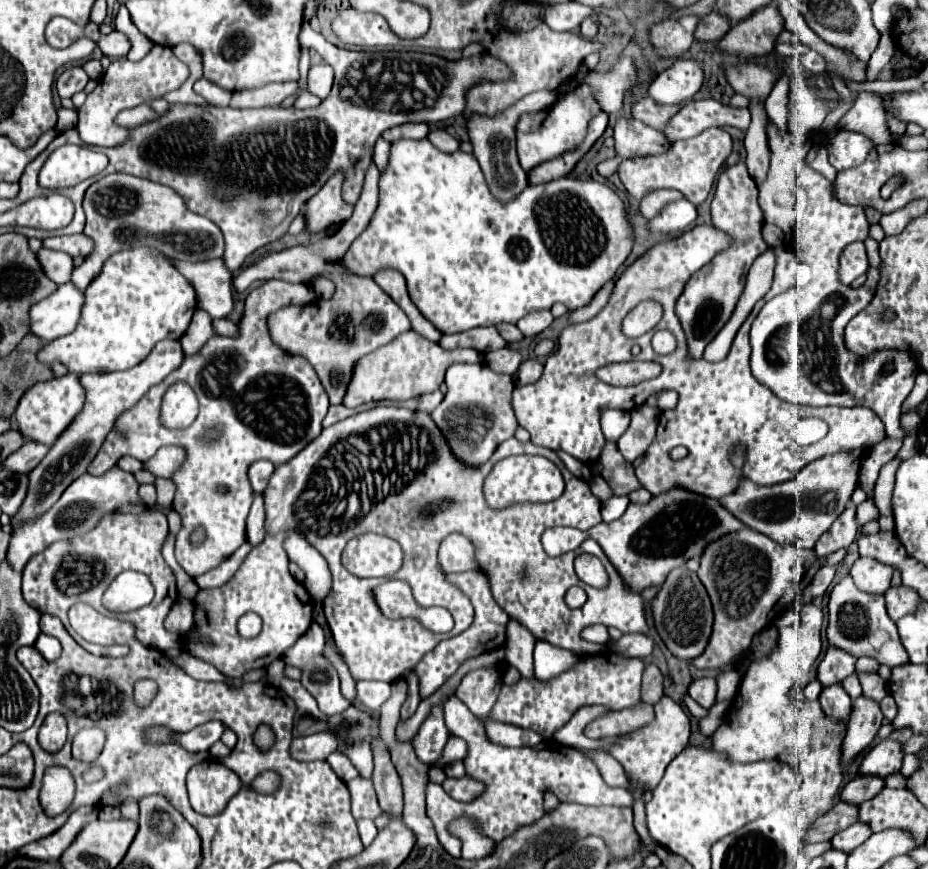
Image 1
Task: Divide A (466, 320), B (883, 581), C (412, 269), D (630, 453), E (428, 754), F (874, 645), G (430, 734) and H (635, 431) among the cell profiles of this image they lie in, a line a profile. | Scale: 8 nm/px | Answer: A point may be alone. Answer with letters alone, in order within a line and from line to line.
A C
B
D H
E G
F

